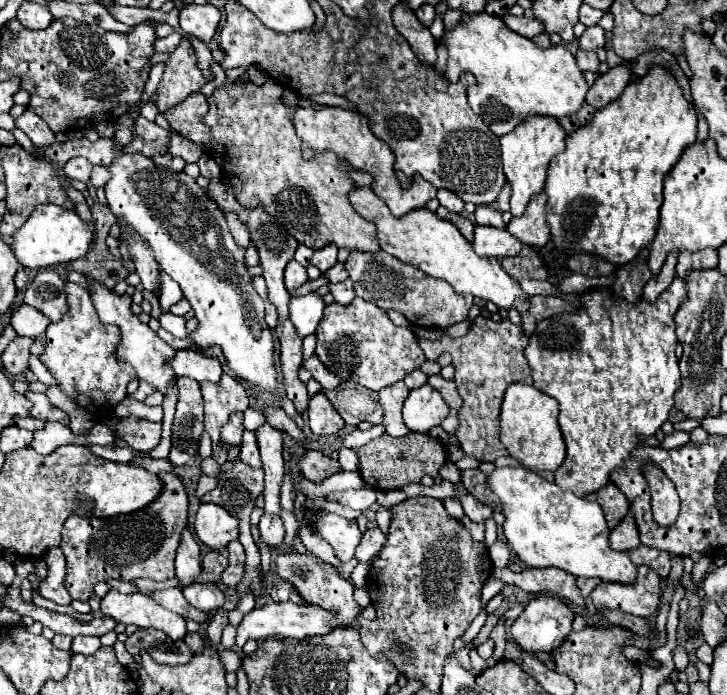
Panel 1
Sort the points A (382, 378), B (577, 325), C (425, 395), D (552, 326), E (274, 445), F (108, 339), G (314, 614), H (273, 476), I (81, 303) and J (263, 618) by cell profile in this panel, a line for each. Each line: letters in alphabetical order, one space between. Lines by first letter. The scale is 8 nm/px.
A
B D
C
E H
F I
G J

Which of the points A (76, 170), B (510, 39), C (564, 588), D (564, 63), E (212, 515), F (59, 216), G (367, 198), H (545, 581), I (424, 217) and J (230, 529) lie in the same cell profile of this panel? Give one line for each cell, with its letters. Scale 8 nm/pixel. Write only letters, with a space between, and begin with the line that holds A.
A
B D
C H
E J
F
G I

